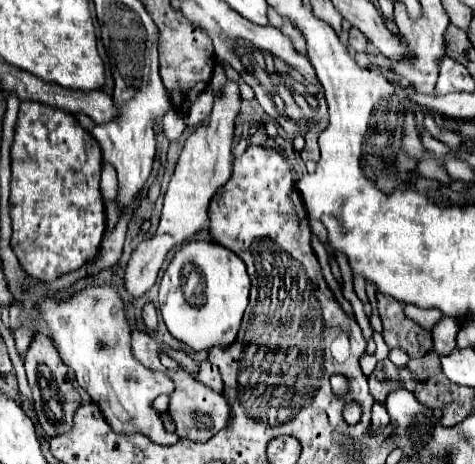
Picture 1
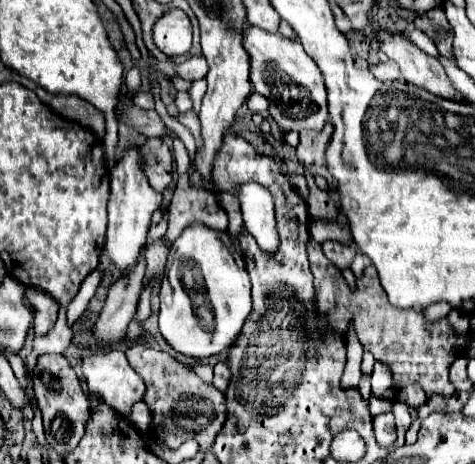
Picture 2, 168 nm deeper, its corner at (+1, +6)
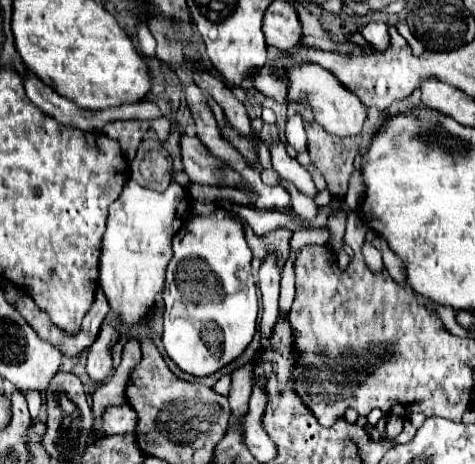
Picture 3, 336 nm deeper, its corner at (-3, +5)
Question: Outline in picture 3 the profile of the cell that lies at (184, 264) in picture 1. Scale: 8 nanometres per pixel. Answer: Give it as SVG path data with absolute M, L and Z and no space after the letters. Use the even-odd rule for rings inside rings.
M217 208L211 214L193 214L183 228L173 238L173 260L167 266L165 278L165 334L163 346L167 356L187 374L203 378L211 376L223 366L237 360L249 342L255 336L255 322L257 322L257 288L255 278L251 274L251 258L253 252L245 240L243 224L227 214L227 210Z

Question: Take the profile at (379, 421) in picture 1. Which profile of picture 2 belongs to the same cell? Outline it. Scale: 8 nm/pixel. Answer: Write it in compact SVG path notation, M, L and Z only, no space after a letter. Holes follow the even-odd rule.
M381 413L373 419L374 435L380 446L388 447L396 440L396 426L393 413Z

